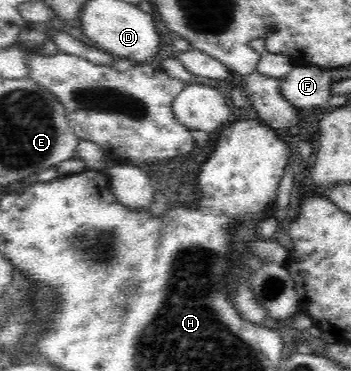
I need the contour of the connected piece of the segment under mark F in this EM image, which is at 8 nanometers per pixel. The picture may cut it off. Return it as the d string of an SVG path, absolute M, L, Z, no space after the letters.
M296 66L288 75L279 78L280 92L301 112L319 107L322 109L331 93L330 70L318 66Z

